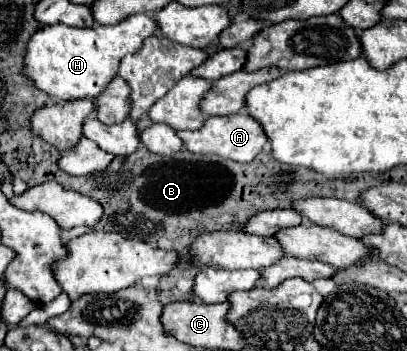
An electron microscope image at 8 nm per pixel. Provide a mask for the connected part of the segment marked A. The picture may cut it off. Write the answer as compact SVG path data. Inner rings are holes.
M246 112L234 114L234 116L206 118L202 128L192 130L192 132L178 132L178 136L184 142L184 148L190 150L190 152L196 152L196 154L214 152L218 156L224 156L224 158L230 158L230 160L236 160L236 162L252 162L268 140L266 134L262 132L262 128L258 126L258 122L254 118L250 118Z

